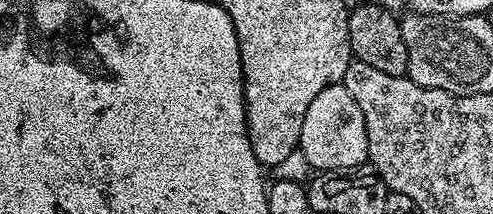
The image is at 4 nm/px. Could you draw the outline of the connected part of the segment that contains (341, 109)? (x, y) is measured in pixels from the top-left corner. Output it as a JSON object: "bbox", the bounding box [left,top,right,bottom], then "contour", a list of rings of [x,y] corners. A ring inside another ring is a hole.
{"bbox":[298,84,367,172],"contour":[[[342,84],[317,92],[313,104],[309,104],[309,109],[305,112],[305,121],[301,123],[298,150],[305,152],[305,160],[309,160],[311,169],[315,172],[344,170],[367,162],[365,116],[361,116],[357,100],[349,96]]]}

